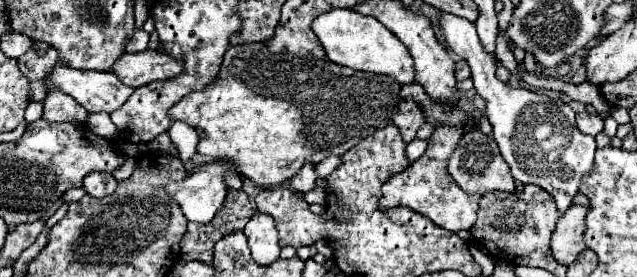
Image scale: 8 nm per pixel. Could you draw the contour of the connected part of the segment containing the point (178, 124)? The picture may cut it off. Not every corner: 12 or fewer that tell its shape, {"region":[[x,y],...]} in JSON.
{"region":[[174,121],[168,135],[186,165],[196,153],[198,133]]}

